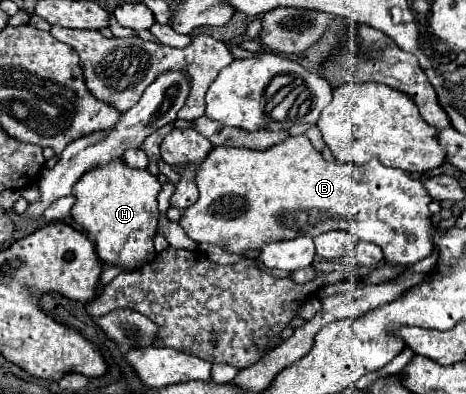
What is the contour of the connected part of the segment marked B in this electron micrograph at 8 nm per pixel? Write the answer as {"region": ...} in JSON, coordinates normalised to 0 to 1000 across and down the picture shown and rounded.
{"region":[[[627,345],[562,386],[459,371],[416,426],[416,442],[429,497],[412,523],[391,533],[382,569],[421,614],[446,614],[476,624],[498,645],[524,645],[528,635],[558,635],[567,614],[639,599],[674,604],[695,584],[747,584],[764,594],[768,609],[815,624],[833,675],[876,675],[927,645],[927,563],[918,533],[918,518],[927,513],[923,492],[901,457],[880,452],[854,426],[820,421],[811,406],[794,406],[777,421],[700,411],[657,345]]]}

